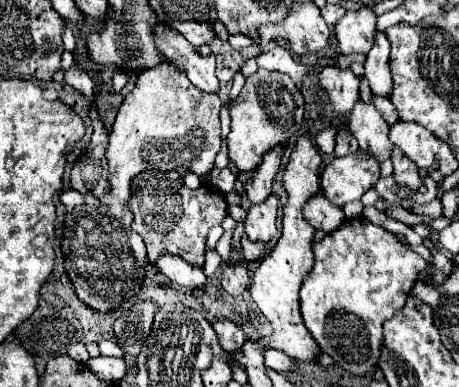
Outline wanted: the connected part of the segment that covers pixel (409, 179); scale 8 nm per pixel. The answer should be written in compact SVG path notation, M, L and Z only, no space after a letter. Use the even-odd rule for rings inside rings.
M394 147L392 151L392 161L394 161L394 177L400 185L406 185L410 189L418 189L422 185L422 179L420 179L420 173L418 173L418 167L414 161L410 161L402 149Z

